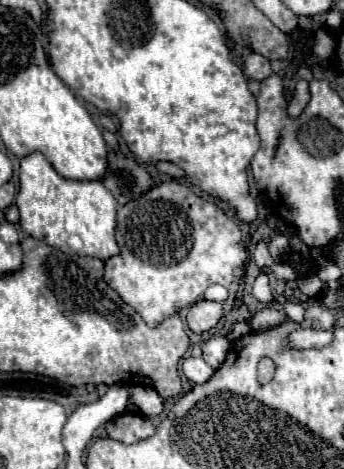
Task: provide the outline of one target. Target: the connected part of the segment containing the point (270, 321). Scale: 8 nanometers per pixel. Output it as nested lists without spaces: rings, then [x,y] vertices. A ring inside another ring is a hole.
[[[265,308],[265,310],[259,310],[253,320],[249,322],[253,332],[265,332],[265,330],[271,330],[271,328],[277,328],[279,324],[283,324],[287,320],[285,312],[283,310],[275,310],[275,308]]]

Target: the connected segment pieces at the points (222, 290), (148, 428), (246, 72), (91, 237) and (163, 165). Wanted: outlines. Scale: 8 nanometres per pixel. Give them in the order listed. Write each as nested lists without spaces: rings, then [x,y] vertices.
[[[211,284],[211,286],[205,290],[203,298],[205,298],[205,300],[215,300],[215,302],[219,302],[219,304],[225,304],[227,298],[229,298],[229,290],[227,290],[225,286],[221,286],[221,284]]]
[[[123,412],[115,416],[113,420],[107,422],[105,430],[107,430],[107,436],[125,444],[133,444],[155,434],[155,426],[151,424],[151,420],[137,412]]]
[[[249,54],[247,58],[245,58],[245,64],[243,64],[243,76],[247,78],[247,80],[257,80],[257,82],[261,82],[261,80],[265,80],[265,78],[269,78],[273,74],[273,68],[271,68],[271,64],[269,64],[269,60],[267,58],[263,58],[261,54]]]
[[[33,152],[21,158],[19,194],[15,204],[19,208],[21,230],[61,252],[73,254],[75,250],[79,256],[91,256],[103,262],[119,254],[115,242],[117,200],[107,192],[101,180],[79,182],[61,178],[41,152]]]
[[[160,161],[157,164],[157,170],[167,174],[167,176],[171,176],[171,178],[183,178],[185,176],[185,172],[177,164],[173,164],[173,162]]]

